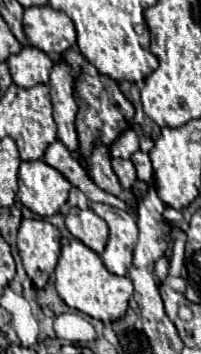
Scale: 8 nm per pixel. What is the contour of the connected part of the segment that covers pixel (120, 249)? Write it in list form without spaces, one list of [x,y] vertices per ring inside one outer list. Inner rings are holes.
[[[92,202],[90,208],[102,220],[106,220],[106,224],[110,228],[110,238],[108,238],[106,250],[102,254],[106,270],[116,276],[126,276],[128,268],[132,264],[132,252],[134,252],[134,244],[138,238],[136,218],[130,212],[122,212],[110,204]]]

